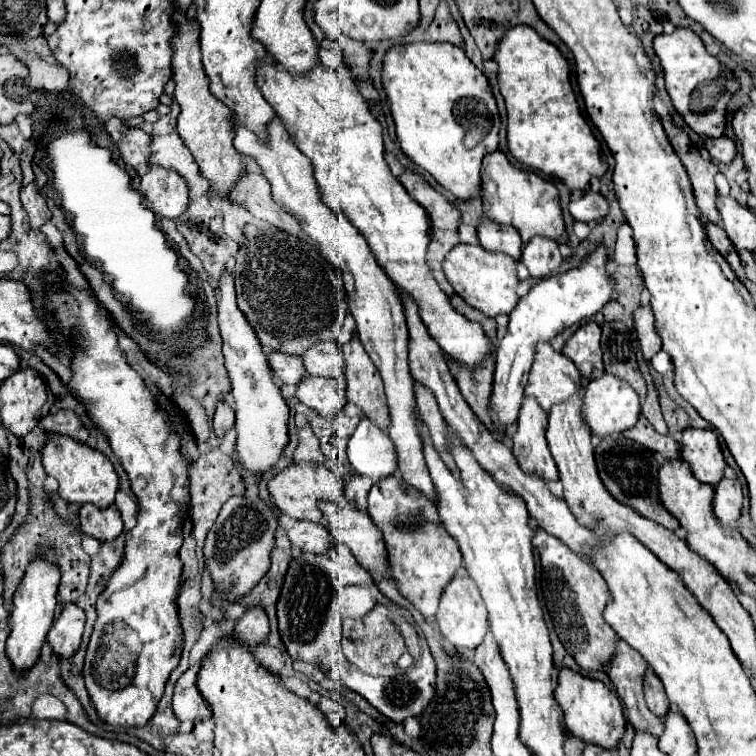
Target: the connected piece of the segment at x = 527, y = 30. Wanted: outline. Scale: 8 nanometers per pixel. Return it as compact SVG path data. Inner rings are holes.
M529 25L511 27L495 51L499 65L499 91L507 105L507 143L511 155L545 175L561 179L569 189L585 189L591 177L601 177L607 163L601 159L599 141L579 113L569 83L569 63L559 49L537 35Z

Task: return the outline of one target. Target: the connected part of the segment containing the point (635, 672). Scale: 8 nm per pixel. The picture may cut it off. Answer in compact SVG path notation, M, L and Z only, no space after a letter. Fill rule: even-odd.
M623 639L617 641L615 655L607 665L607 675L611 683L615 685L623 705L627 707L627 719L631 721L633 727L637 723L645 723L645 727L653 727L653 735L661 735L661 723L659 719L647 709L645 699L643 699L643 673L647 669L645 659L629 647Z

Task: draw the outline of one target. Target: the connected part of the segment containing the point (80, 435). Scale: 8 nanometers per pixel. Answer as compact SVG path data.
M61 409L57 413L49 413L47 417L43 417L41 419L41 427L47 433L67 435L67 437L73 437L73 439L77 439L81 443L85 443L87 437L89 437L87 429L83 429L83 425L75 417L75 413L73 411L67 411L67 409Z

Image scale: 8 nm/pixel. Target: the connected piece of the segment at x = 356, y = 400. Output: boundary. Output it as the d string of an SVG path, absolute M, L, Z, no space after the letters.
M353 337L345 347L341 347L345 355L345 375L347 375L347 401L357 405L363 417L371 419L387 431L391 425L387 397L383 391L383 379L373 365L367 351L361 347L359 339Z

